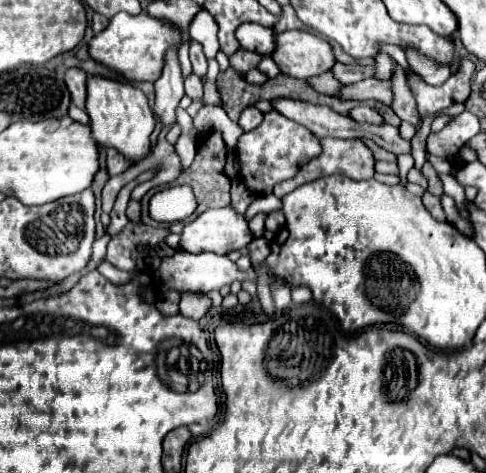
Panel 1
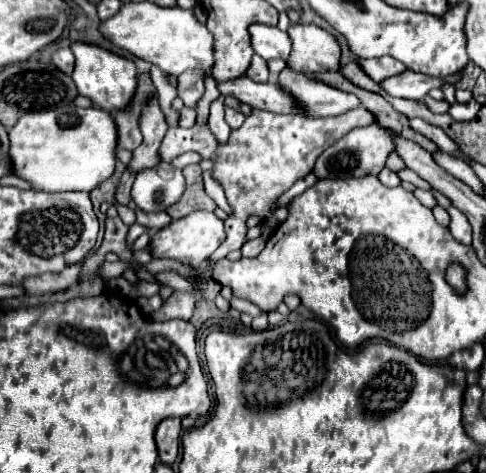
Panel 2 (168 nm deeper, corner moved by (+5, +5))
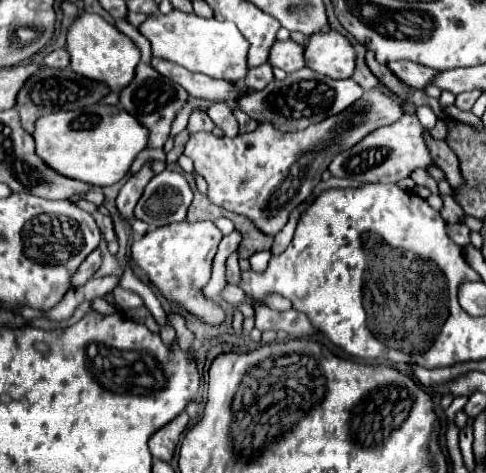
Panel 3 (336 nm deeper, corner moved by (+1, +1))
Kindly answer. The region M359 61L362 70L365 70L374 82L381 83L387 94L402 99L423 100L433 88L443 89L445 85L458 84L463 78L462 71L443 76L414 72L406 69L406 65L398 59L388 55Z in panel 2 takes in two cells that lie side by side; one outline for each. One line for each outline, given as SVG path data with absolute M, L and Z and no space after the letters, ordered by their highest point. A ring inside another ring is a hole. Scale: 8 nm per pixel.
M384 55L378 58L364 59L360 61L362 70L374 80L374 82L382 83L386 78L391 78L397 74L405 72L406 65L396 58Z
M407 69L402 74L386 78L386 81L382 81L381 86L391 96L423 100L424 96L428 95L433 88L443 89L445 85L458 84L462 78L462 71L452 75L435 76Z

